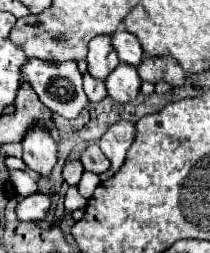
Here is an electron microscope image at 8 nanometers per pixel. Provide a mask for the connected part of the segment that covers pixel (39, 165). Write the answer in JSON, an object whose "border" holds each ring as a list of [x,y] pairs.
{"border":[[[34,125],[34,129],[26,133],[26,141],[22,141],[22,147],[24,163],[38,175],[48,175],[56,165],[58,159],[56,141],[52,139],[48,129],[38,129],[38,125]]]}

